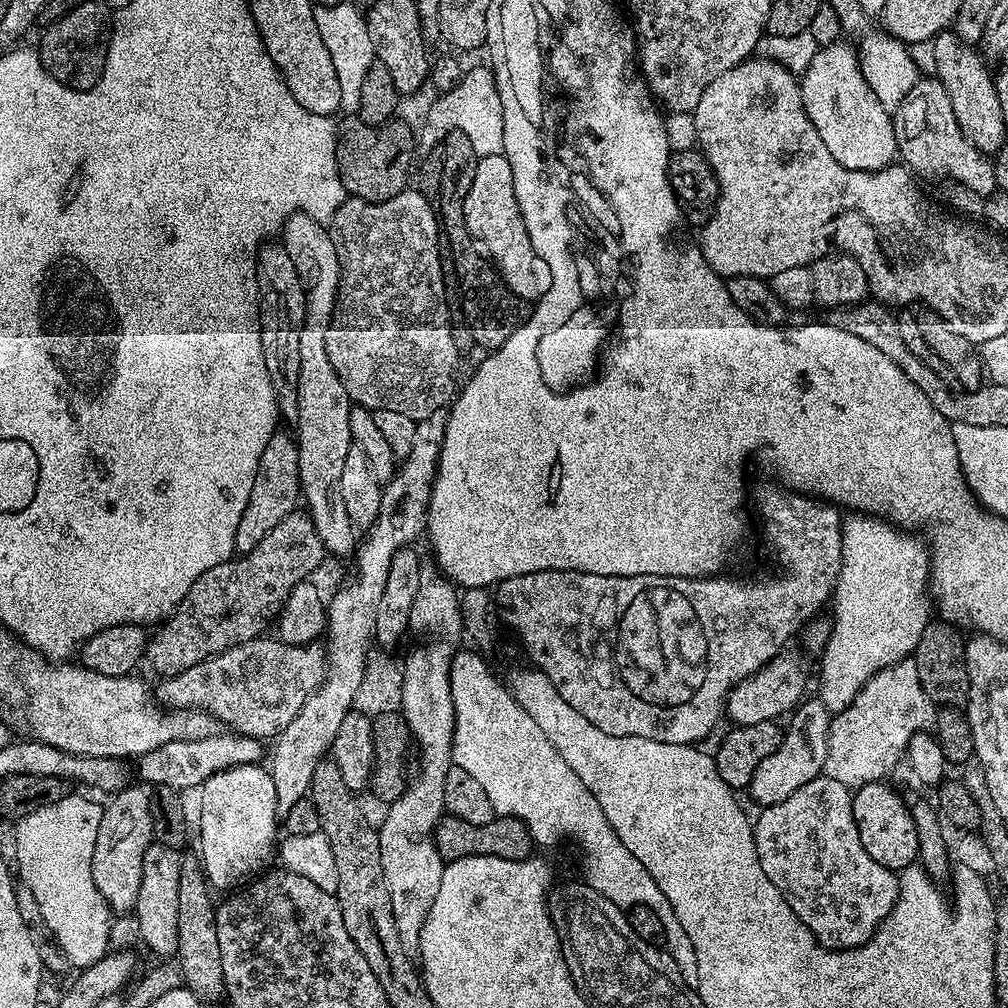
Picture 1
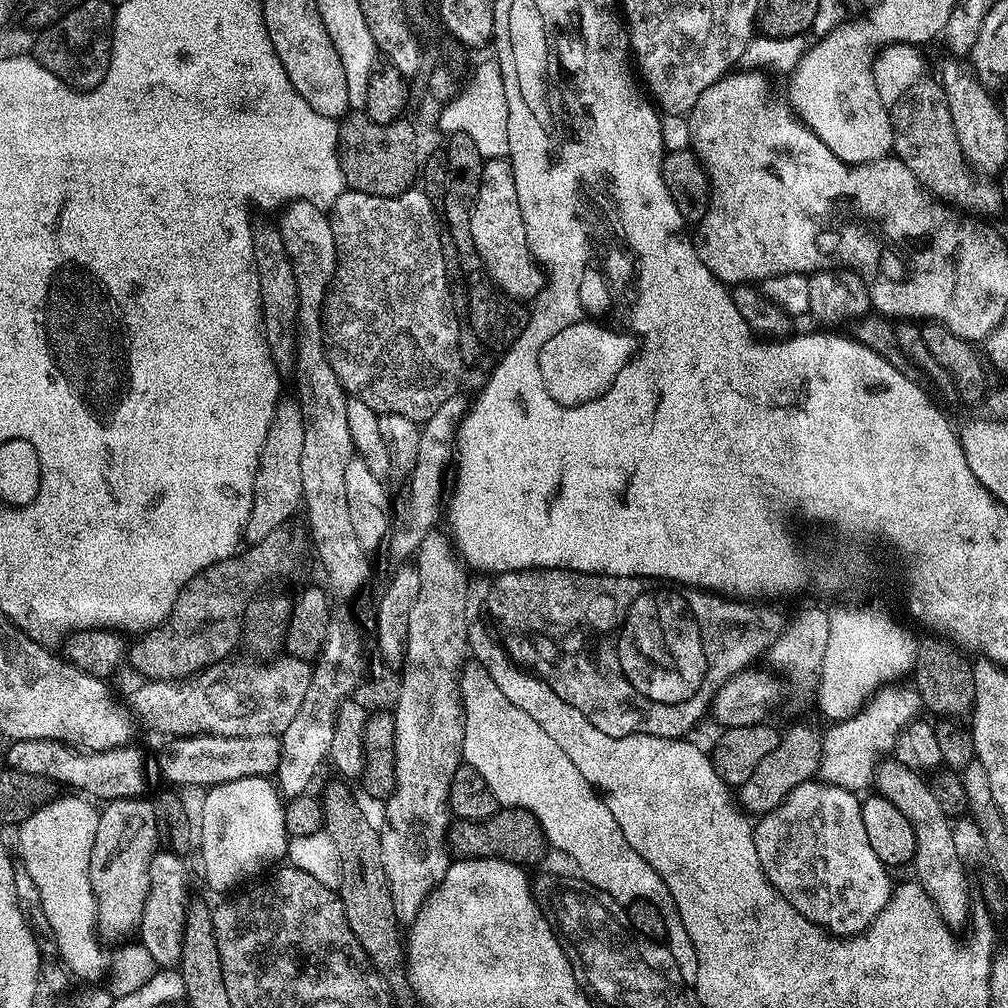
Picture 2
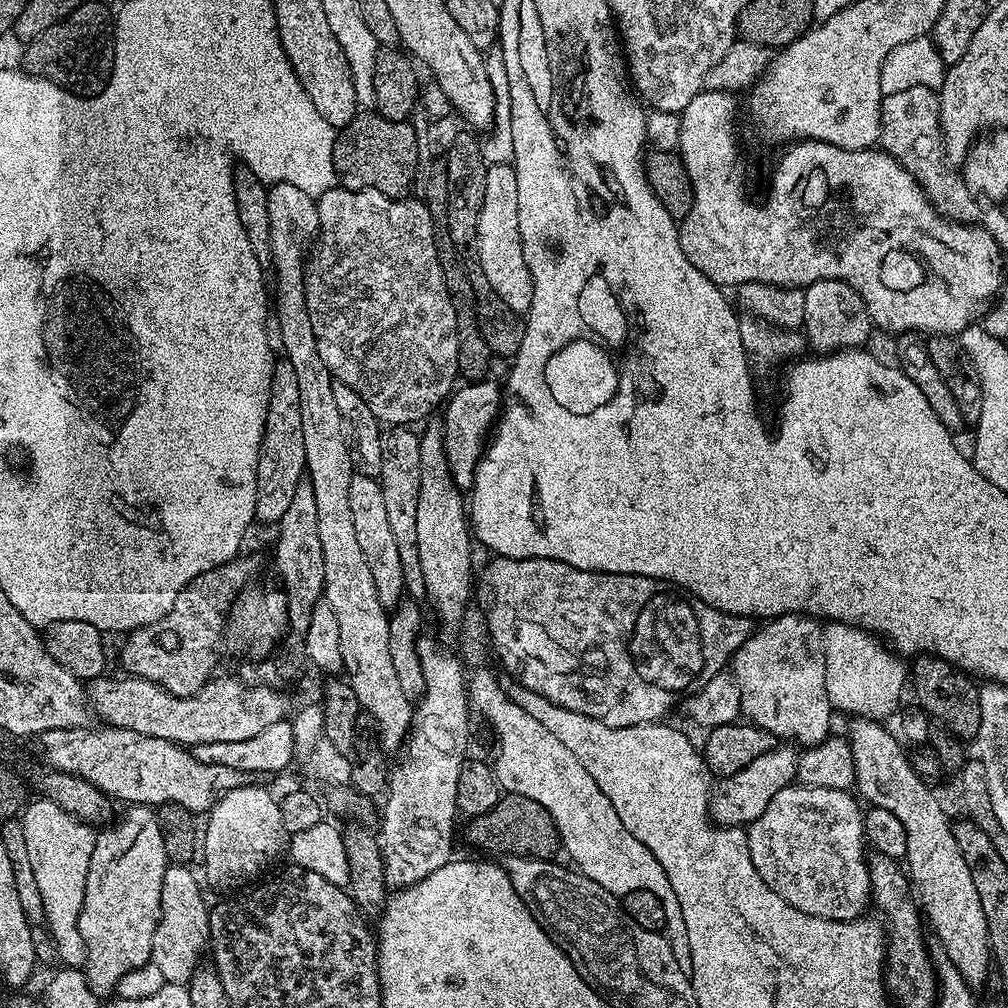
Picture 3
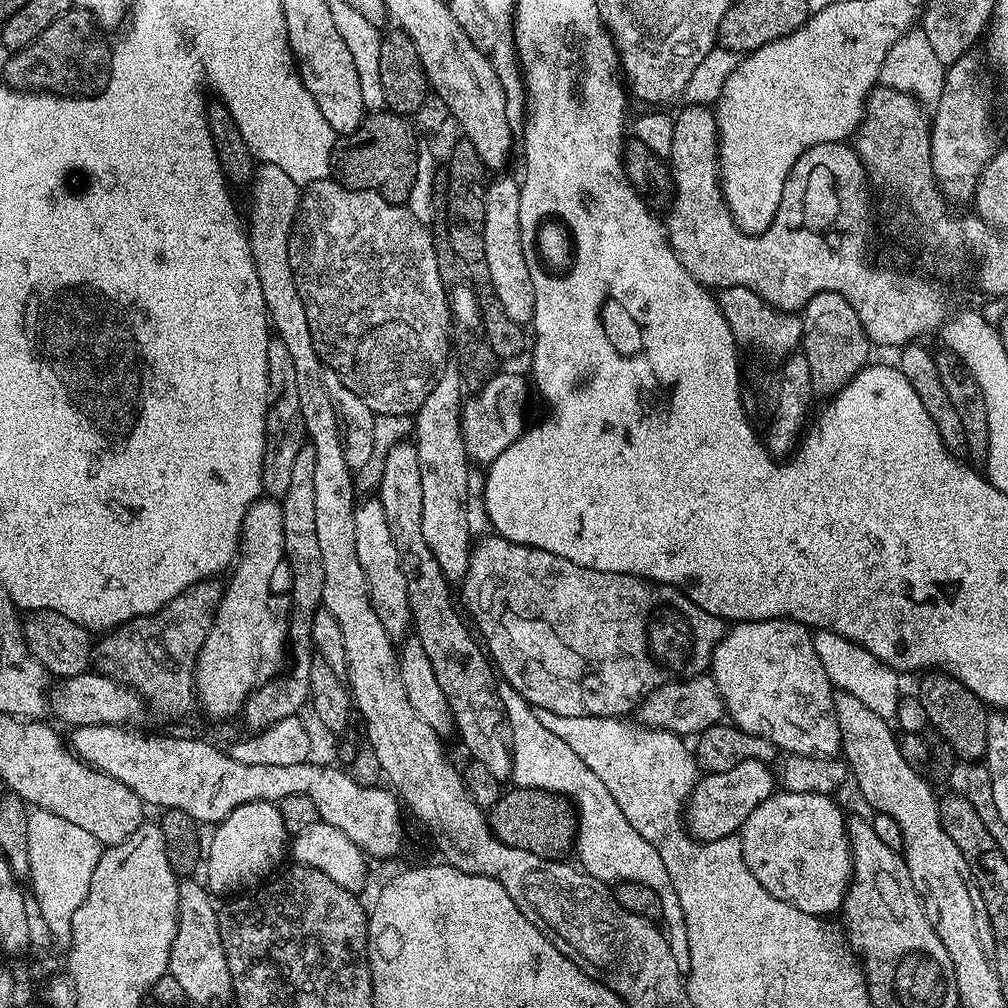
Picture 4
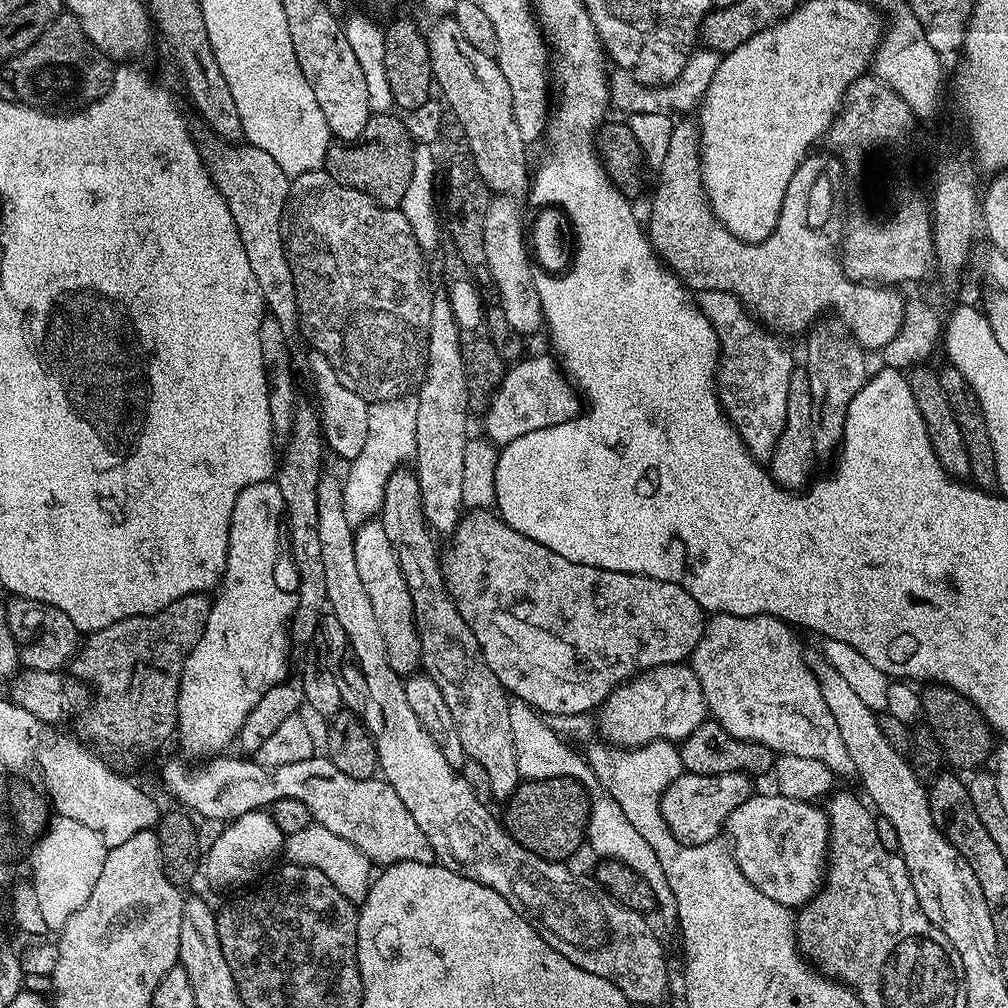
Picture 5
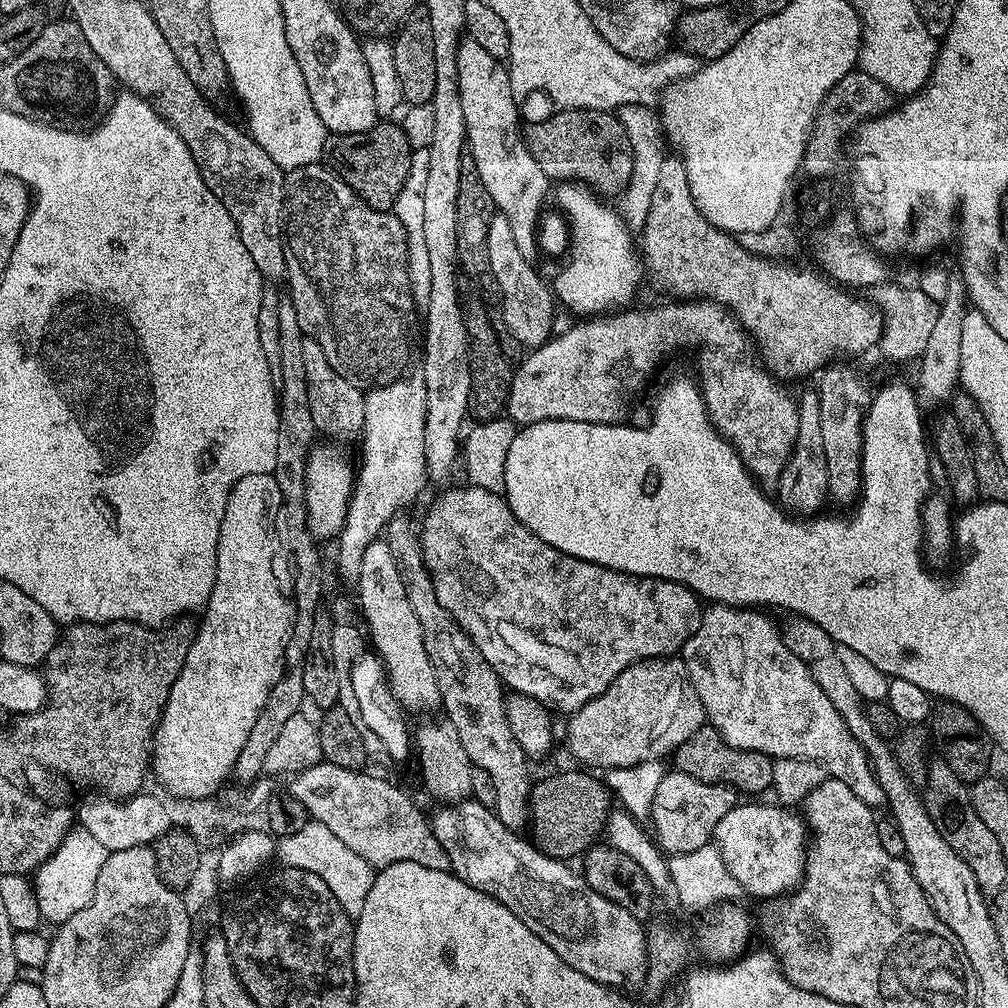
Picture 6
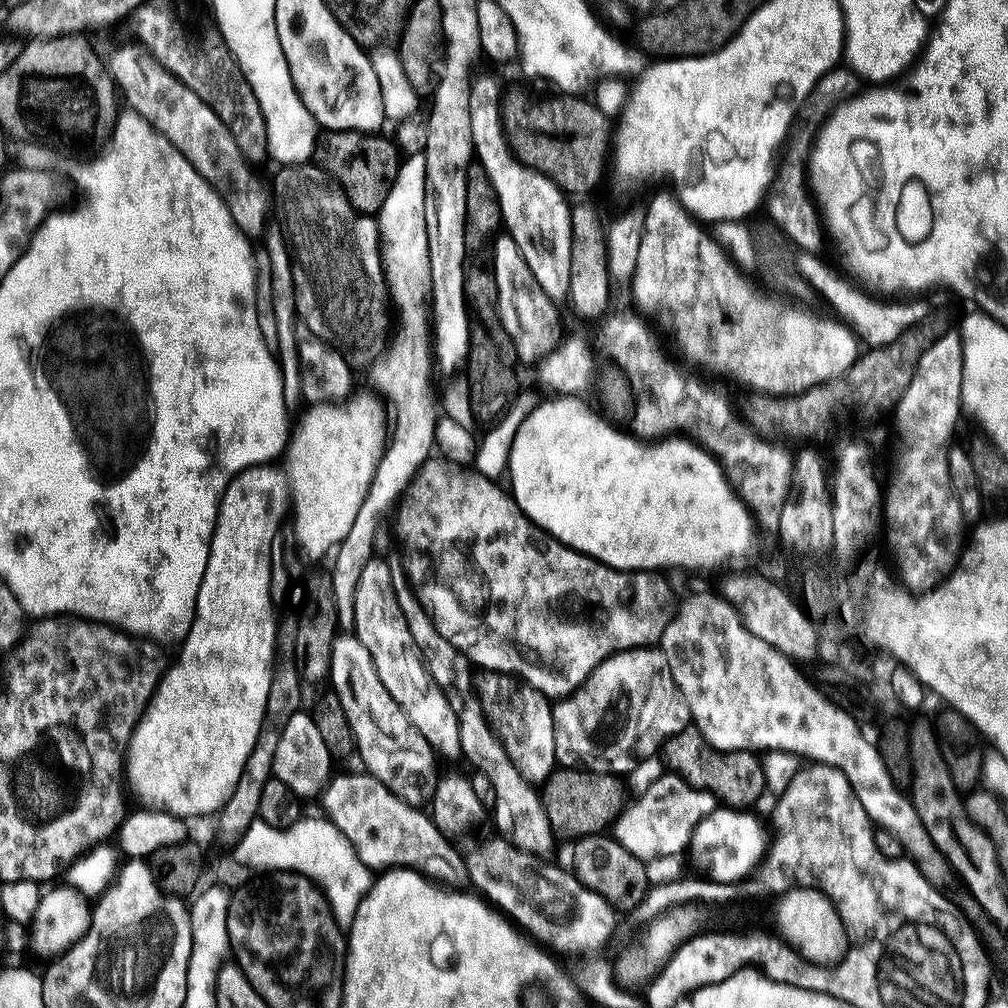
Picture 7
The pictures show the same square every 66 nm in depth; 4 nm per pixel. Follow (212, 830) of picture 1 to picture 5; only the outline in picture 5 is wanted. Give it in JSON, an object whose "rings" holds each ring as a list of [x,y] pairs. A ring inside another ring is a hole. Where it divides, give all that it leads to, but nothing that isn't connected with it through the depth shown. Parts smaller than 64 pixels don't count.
{"rings":[[[267,811],[247,812],[221,828],[224,829],[221,830],[220,837],[213,842],[209,852],[207,849],[202,864],[203,871],[204,868],[208,871],[209,882],[216,888],[243,889],[259,881],[277,863],[275,860],[282,856],[286,838],[282,830],[274,826],[274,818]]]}

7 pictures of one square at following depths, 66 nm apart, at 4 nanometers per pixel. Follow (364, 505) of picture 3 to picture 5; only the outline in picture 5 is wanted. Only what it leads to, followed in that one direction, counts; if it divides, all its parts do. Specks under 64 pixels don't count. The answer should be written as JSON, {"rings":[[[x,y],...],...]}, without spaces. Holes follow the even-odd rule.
{"rings":[[[373,518],[359,525],[354,532],[354,562],[358,562],[358,574],[362,577],[362,587],[370,598],[374,614],[378,617],[378,626],[382,626],[382,638],[386,638],[386,654],[390,658],[390,666],[401,678],[415,673],[421,667],[420,635],[416,629],[414,606],[410,598],[410,590],[406,586],[406,578],[402,578],[402,570],[398,566],[398,558],[394,554],[394,546],[390,546],[390,537],[382,530],[382,522]]]}

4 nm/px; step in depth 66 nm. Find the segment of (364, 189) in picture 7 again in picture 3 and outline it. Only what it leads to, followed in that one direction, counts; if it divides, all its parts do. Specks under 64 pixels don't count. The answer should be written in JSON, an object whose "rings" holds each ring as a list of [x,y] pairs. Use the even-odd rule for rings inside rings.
{"rings":[[[375,110],[357,111],[356,117],[346,127],[339,129],[334,142],[332,157],[339,187],[355,192],[369,188],[393,198],[407,197],[416,180],[416,167],[420,164],[420,140],[410,125],[408,120],[391,120]]]}

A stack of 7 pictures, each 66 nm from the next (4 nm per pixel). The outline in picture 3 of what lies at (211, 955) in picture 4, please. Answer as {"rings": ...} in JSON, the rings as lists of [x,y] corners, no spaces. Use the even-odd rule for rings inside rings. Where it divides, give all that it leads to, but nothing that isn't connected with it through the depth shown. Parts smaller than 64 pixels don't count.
{"rings":[[[172,864],[162,878],[162,898],[160,899],[160,921],[152,943],[151,963],[160,971],[160,980],[164,982],[185,984],[197,971],[196,963],[200,955],[210,948],[212,931],[208,925],[210,911],[209,901],[204,901],[200,893],[200,884],[192,873],[191,867]]]}

